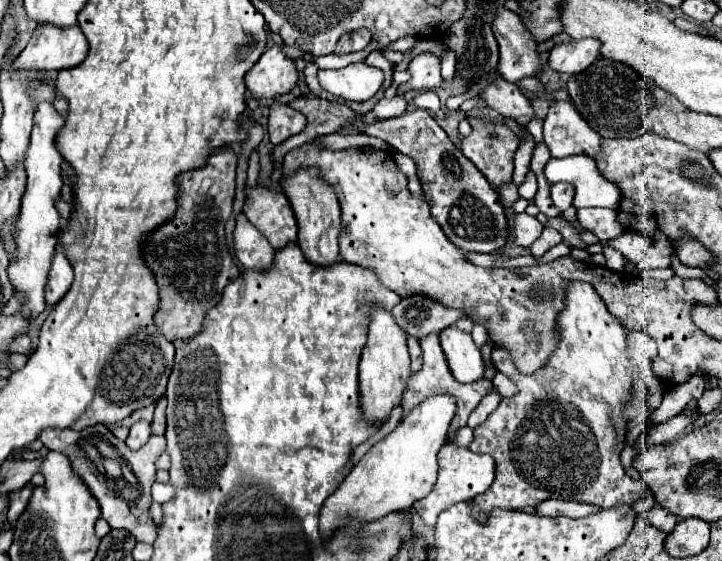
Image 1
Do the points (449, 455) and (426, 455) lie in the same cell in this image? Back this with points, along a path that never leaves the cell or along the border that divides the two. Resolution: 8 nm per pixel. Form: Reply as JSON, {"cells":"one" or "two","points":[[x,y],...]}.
{"cells":"two","points":[[413,508],[413,505],[419,499],[423,499],[433,490],[438,479],[438,454],[448,442]]}

